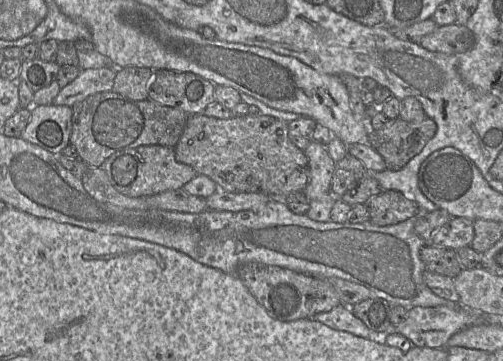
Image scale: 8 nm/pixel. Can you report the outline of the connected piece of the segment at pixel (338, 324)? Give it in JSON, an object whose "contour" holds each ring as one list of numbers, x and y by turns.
{"contour":[[339,304,328,312,321,312,312,317,330,328,350,332,356,336,375,341,384,341,385,334,379,334,370,330,359,318,351,311,351,308]]}

